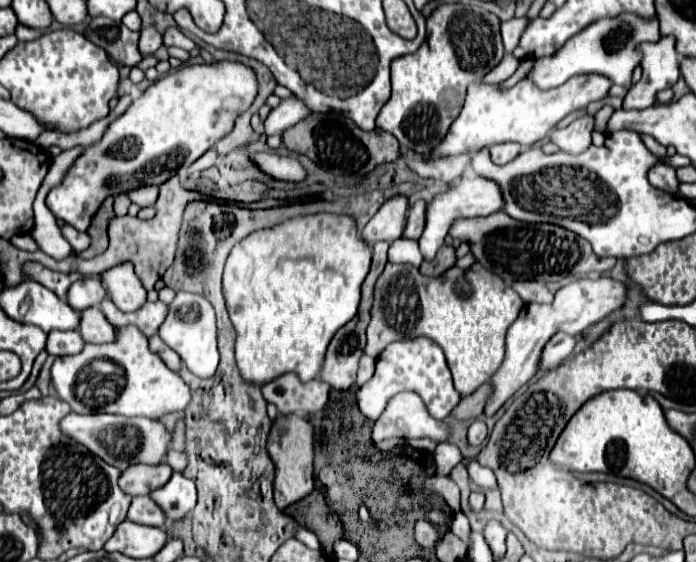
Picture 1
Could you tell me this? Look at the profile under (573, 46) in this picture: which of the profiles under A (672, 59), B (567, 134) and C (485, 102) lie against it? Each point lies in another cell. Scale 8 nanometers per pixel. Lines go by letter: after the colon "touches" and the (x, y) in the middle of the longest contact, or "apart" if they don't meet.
A: touches (641, 50)
B: apart
C: touches (568, 80)

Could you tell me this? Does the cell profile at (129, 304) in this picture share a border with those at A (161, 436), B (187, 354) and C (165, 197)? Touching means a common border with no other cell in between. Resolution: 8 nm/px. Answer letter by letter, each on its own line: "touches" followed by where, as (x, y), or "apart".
A: apart
B: apart
C: touches (137, 275)

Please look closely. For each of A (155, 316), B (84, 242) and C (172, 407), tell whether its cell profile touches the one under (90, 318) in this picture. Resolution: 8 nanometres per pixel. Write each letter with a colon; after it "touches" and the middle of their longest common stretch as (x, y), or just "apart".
A: touches (106, 318)
B: apart
C: touches (104, 343)

